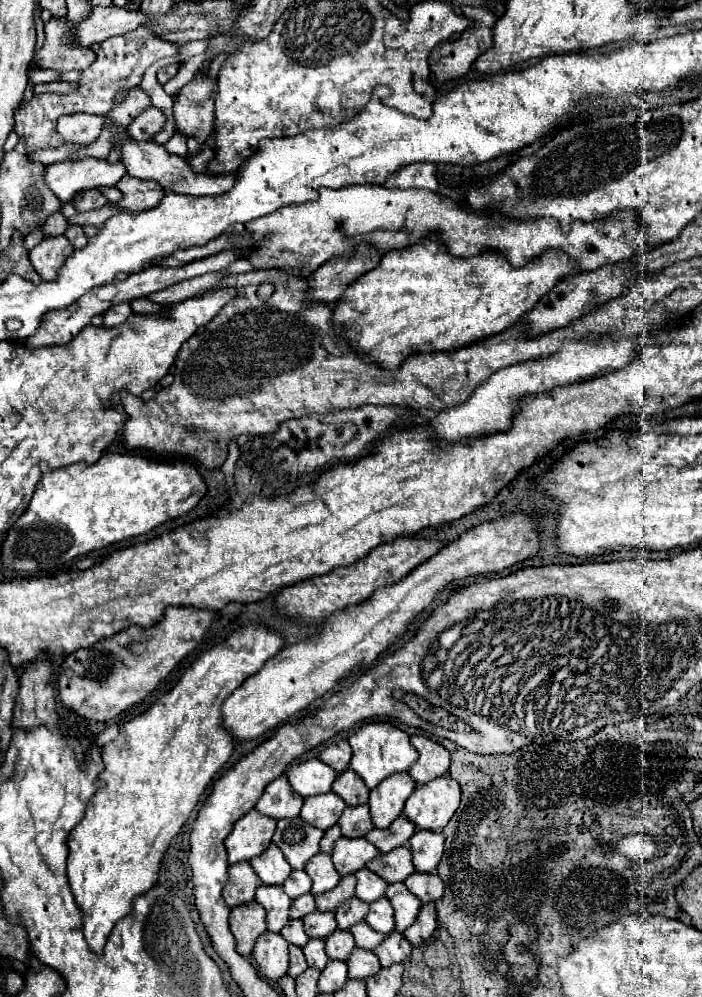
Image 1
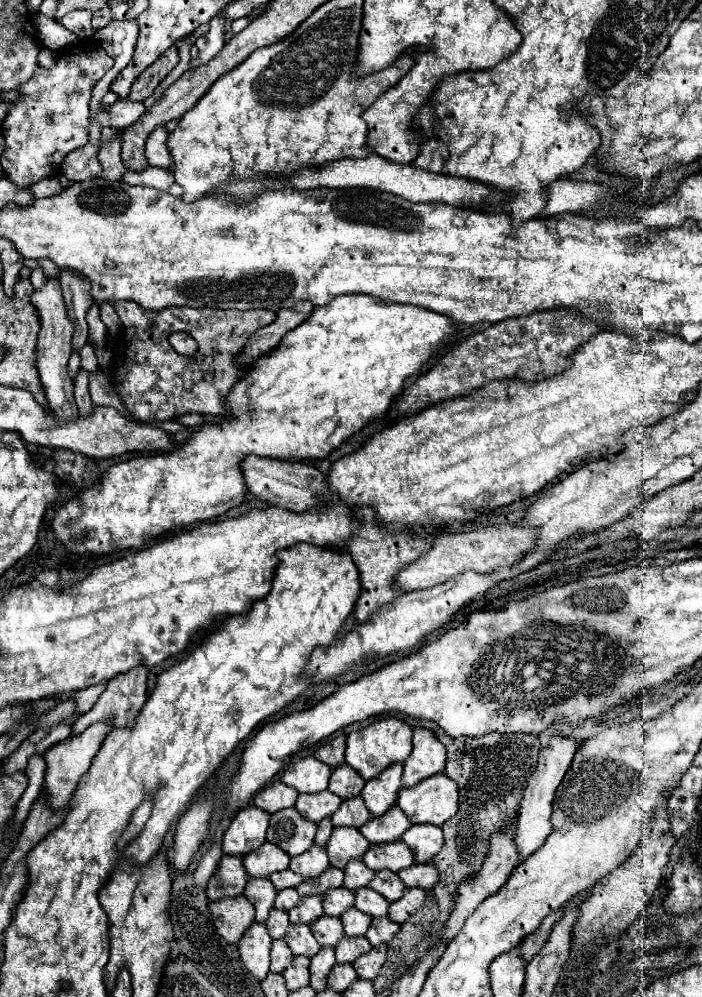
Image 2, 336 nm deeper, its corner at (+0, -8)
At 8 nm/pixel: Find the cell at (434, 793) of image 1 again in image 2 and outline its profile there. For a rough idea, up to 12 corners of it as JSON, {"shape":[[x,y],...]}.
{"shape":[[444,773],[398,793],[412,823],[442,825],[458,811]]}

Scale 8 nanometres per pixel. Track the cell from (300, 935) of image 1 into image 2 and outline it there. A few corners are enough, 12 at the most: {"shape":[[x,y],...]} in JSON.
{"shape":[[272,909],[268,915],[268,935],[282,939],[288,931],[288,913]]}

